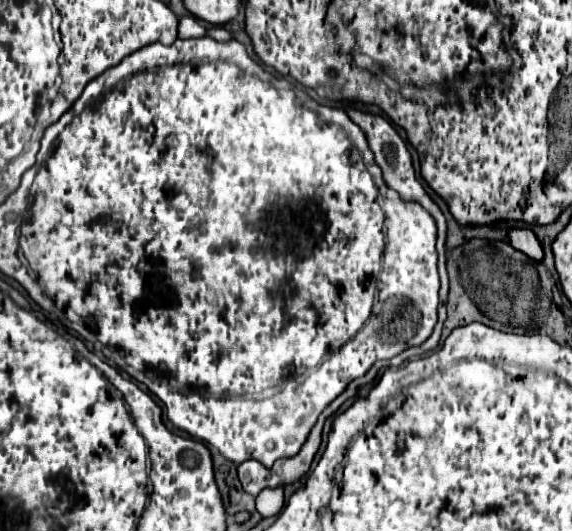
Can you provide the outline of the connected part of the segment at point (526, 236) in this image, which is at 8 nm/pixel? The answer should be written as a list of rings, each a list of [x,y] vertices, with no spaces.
[[[523,228],[523,230],[511,230],[509,232],[509,244],[515,248],[515,250],[519,250],[519,252],[523,252],[525,256],[529,256],[531,260],[535,260],[535,262],[539,262],[541,258],[543,258],[543,248],[541,248],[541,244],[539,244],[539,240],[537,240],[537,236],[531,232],[531,230],[527,230],[527,228]]]

